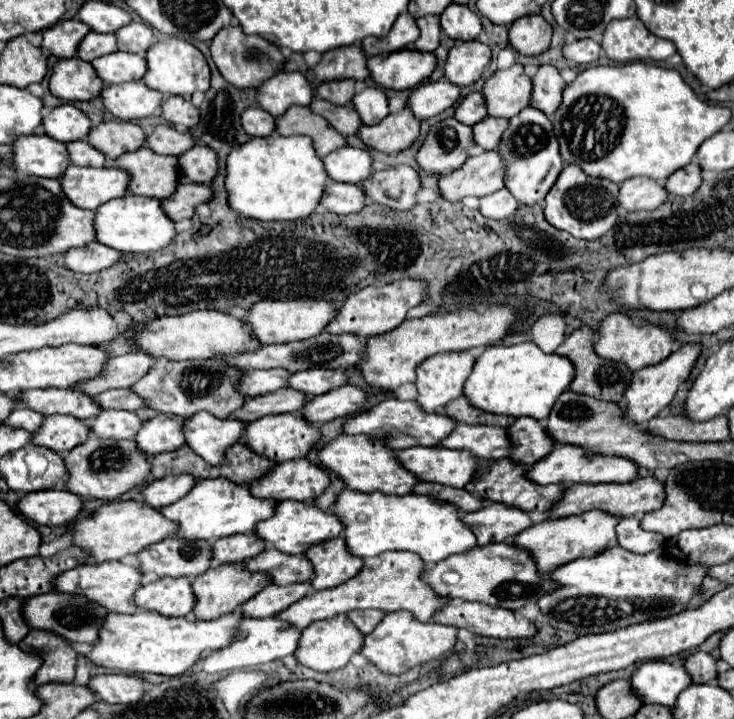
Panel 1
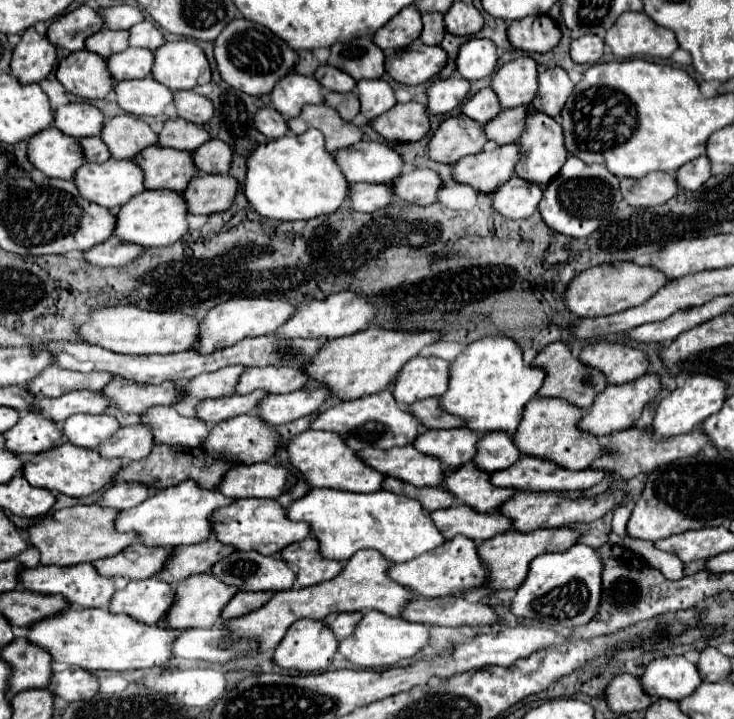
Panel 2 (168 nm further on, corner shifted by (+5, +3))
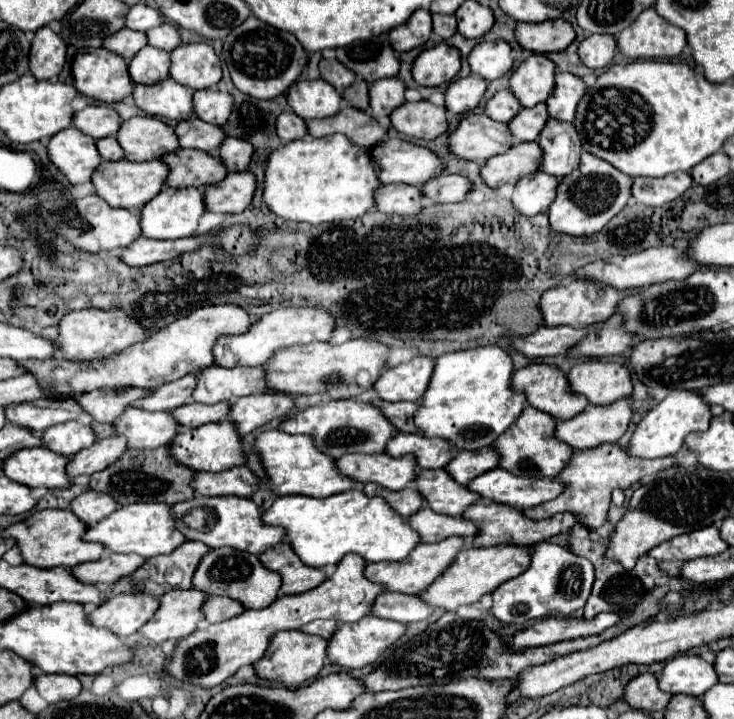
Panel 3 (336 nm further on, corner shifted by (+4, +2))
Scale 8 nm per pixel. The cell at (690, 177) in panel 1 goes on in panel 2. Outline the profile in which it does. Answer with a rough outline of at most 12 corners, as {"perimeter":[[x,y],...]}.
{"perimeter":[[705,155],[675,173],[679,187],[697,191],[711,177]]}

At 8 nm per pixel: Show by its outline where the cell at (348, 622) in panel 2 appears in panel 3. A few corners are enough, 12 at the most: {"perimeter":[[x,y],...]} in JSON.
{"perimeter":[[318,620],[302,626],[300,632],[328,640],[336,622]]}

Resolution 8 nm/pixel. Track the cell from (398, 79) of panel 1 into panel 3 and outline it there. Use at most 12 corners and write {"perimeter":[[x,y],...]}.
{"perimeter":[[450,44],[422,50],[412,66],[420,86],[442,86],[460,70]]}

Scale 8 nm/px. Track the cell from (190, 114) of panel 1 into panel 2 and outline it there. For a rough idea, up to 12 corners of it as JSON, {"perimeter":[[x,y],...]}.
{"perimeter":[[177,91],[173,103],[181,119],[209,121],[213,105],[193,91]]}

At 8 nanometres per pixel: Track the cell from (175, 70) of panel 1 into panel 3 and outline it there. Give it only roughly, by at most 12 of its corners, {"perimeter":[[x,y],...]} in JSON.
{"perimeter":[[206,42],[170,52],[170,76],[192,90],[212,88],[222,62]]}

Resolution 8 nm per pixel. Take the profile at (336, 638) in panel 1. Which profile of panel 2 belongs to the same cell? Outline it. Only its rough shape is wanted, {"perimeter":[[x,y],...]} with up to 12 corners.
{"perimeter":[[301,619],[277,645],[283,669],[319,673],[339,641],[325,621]]}

